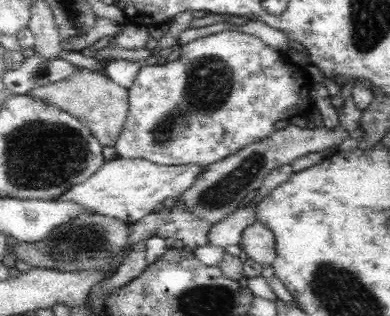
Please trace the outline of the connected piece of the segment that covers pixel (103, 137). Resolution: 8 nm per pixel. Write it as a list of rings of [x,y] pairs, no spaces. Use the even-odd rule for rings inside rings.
[[[78,69],[70,74],[68,79],[34,89],[29,95],[56,105],[78,118],[91,129],[93,137],[96,137],[103,147],[115,147],[130,112],[129,89],[117,85],[103,73],[89,70]]]

